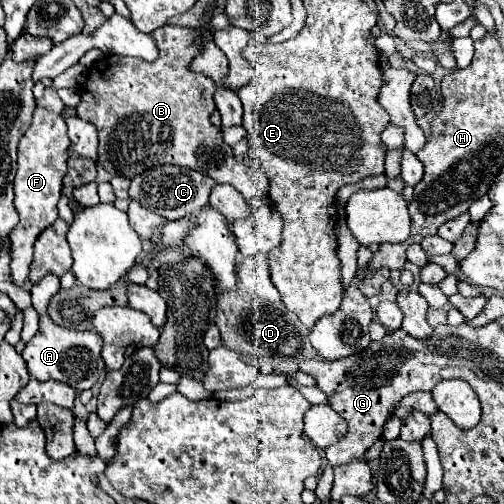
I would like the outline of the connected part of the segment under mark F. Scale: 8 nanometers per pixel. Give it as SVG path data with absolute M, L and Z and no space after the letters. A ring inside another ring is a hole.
M36 109L32 127L22 135L18 145L18 171L14 177L14 207L20 215L18 225L10 233L10 277L16 287L22 287L28 279L28 267L32 263L32 247L38 235L58 219L56 203L62 193L62 177L66 175L68 161L68 137L62 115L46 109Z

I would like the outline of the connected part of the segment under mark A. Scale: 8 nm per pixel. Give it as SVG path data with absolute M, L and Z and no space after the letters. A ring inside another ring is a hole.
M46 275L40 283L36 283L30 293L32 293L32 305L40 313L40 327L36 335L26 343L26 349L22 351L22 357L26 361L28 373L38 379L38 381L62 381L74 387L76 391L82 389L92 389L92 385L98 381L100 371L104 369L104 361L100 357L102 349L102 337L98 337L92 331L76 331L76 329L66 329L58 327L52 323L52 319L46 315L46 301L58 291L60 279L54 275Z

